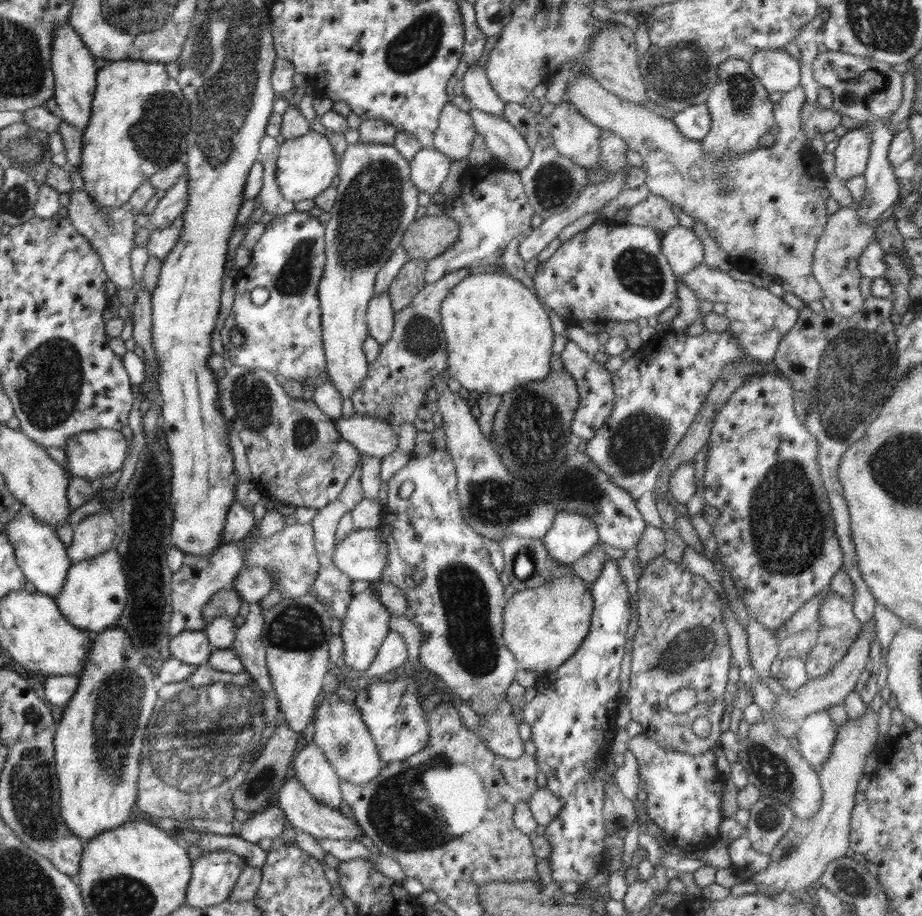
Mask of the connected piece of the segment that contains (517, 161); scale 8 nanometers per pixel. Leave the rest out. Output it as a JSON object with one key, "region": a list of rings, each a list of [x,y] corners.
{"region":[[[470,110],[474,129],[484,137],[486,147],[506,164],[506,168],[520,172],[531,161],[532,152],[526,140],[506,119],[496,118],[482,110]]]}

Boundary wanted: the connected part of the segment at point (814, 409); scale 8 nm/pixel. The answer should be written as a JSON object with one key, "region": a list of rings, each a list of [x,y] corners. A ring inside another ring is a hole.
{"region":[[[874,296],[865,299],[862,311],[848,318],[840,316],[834,310],[814,312],[807,305],[801,311],[798,311],[797,321],[779,340],[778,352],[776,352],[773,360],[777,370],[792,383],[793,405],[797,417],[818,441],[819,453],[817,459],[820,465],[821,479],[829,496],[836,534],[843,553],[841,571],[848,574],[848,577],[854,583],[854,587],[856,587],[852,605],[854,605],[854,615],[862,623],[862,626],[874,617],[874,608],[877,602],[872,597],[872,593],[870,593],[866,581],[862,579],[862,573],[858,569],[856,547],[852,543],[852,531],[850,530],[849,506],[843,498],[843,490],[841,489],[840,479],[837,477],[837,470],[844,451],[864,436],[866,427],[877,417],[877,414],[881,411],[881,406],[890,398],[899,379],[898,336],[896,334],[900,331],[892,324],[892,309],[892,298],[885,299]]]}

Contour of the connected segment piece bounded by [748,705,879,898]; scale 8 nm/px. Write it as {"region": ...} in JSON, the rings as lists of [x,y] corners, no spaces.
{"region":[[[867,705],[866,714],[860,719],[849,719],[837,728],[837,737],[832,745],[832,752],[828,760],[817,769],[821,789],[823,790],[820,810],[809,818],[808,821],[795,820],[794,824],[788,830],[787,834],[780,839],[780,842],[772,849],[772,859],[768,863],[766,870],[754,873],[750,880],[755,884],[763,884],[763,890],[760,894],[766,896],[779,897],[773,895],[781,890],[781,897],[786,898],[790,895],[798,895],[799,892],[807,887],[816,887],[821,874],[824,872],[826,865],[833,860],[842,858],[847,854],[851,854],[849,848],[849,836],[852,832],[850,827],[851,812],[854,808],[854,795],[858,791],[858,781],[864,776],[864,765],[866,765],[867,756],[877,750],[878,741],[878,715],[870,711]]]}

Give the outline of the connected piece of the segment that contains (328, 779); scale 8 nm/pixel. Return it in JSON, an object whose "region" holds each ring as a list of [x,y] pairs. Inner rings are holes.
{"region":[[[302,744],[297,754],[294,756],[295,777],[303,787],[315,798],[320,804],[330,808],[339,808],[342,802],[342,793],[339,787],[341,778],[336,774],[332,765],[327,761],[324,753],[313,744]]]}

